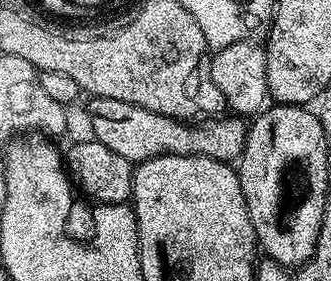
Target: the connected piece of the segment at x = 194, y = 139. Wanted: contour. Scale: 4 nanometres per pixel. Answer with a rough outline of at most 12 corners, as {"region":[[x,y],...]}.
{"region":[[91,97],[90,136],[133,163],[163,153],[231,163],[238,115],[188,123]]}

